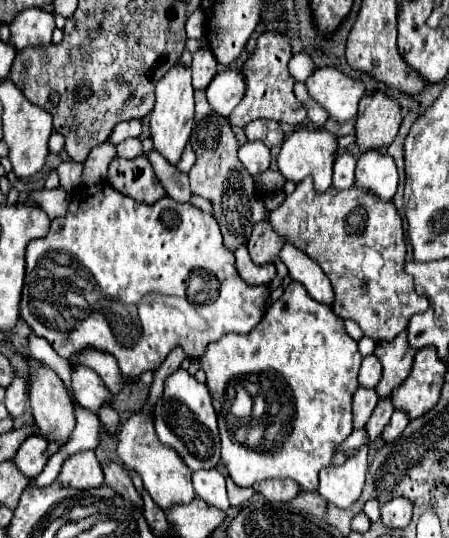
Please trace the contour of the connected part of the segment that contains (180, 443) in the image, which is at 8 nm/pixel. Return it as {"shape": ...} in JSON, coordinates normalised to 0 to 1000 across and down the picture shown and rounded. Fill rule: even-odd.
{"shape":[[[392,688],[365,706],[365,732],[356,747],[347,747],[343,773],[356,822],[388,833],[428,877],[450,870],[481,870],[481,862],[490,859],[490,803],[486,777],[472,755],[472,736],[459,714],[437,710],[410,688]]]}

